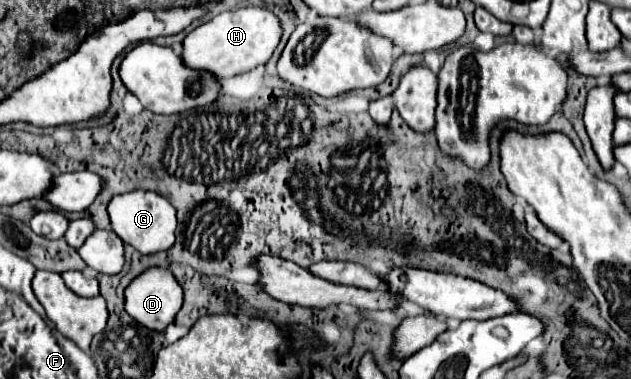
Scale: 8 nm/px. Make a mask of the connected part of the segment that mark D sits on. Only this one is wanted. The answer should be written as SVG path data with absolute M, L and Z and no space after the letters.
M159 267L147 269L139 277L135 277L125 289L125 311L151 331L163 331L169 323L173 323L177 311L181 309L181 303L183 303L183 289L167 269Z

